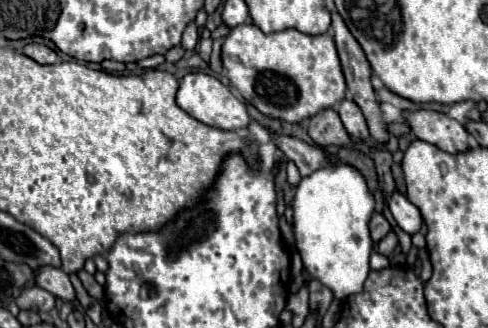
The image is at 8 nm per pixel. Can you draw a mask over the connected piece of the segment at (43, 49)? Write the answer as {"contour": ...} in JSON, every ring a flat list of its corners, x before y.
{"contour":[[27,44,23,48,23,52,29,58,33,58,35,62,39,62,39,64,55,64,55,62,59,62,59,56,51,48,47,48,45,44]]}

